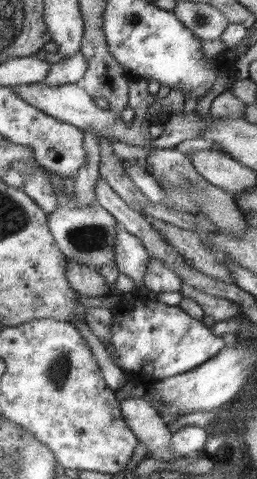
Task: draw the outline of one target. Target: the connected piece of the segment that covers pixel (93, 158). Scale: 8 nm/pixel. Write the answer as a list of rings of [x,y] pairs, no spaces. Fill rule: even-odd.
[[[84,132],[84,151],[86,151],[86,164],[75,174],[75,195],[77,204],[74,207],[87,207],[95,202],[94,187],[99,174],[101,162],[100,140],[96,132]]]

